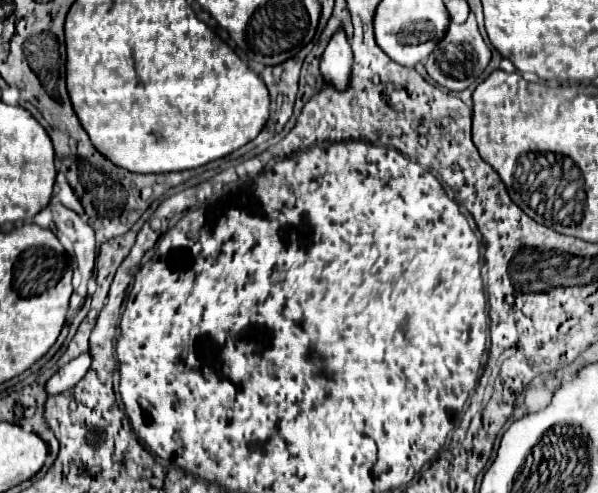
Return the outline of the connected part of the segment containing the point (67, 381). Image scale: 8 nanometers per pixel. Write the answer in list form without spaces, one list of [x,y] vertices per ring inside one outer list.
[[[83,352],[81,356],[77,356],[77,360],[71,360],[63,368],[59,368],[59,372],[49,378],[47,392],[49,394],[59,394],[59,392],[65,392],[65,390],[73,388],[87,374],[87,370],[91,366],[91,360],[93,360],[91,354]]]

